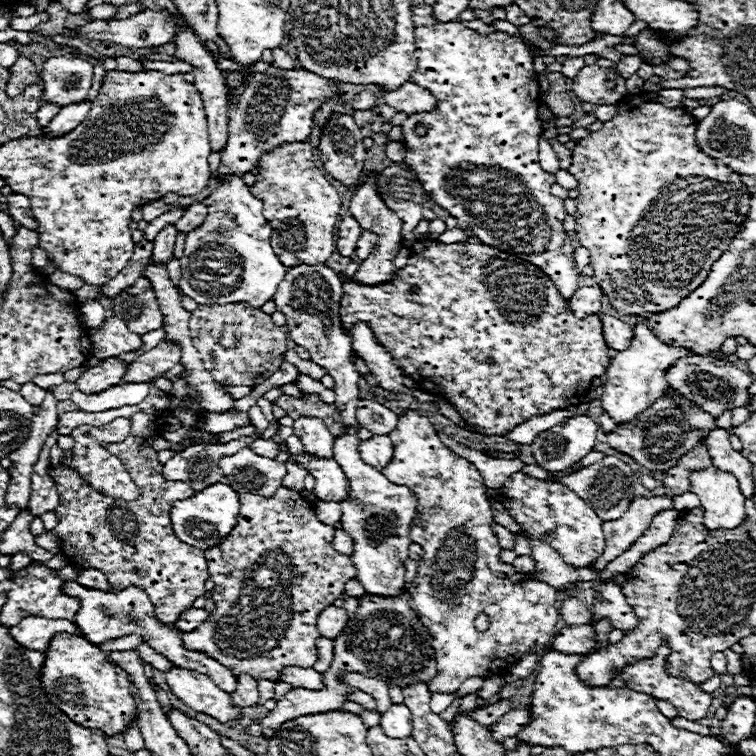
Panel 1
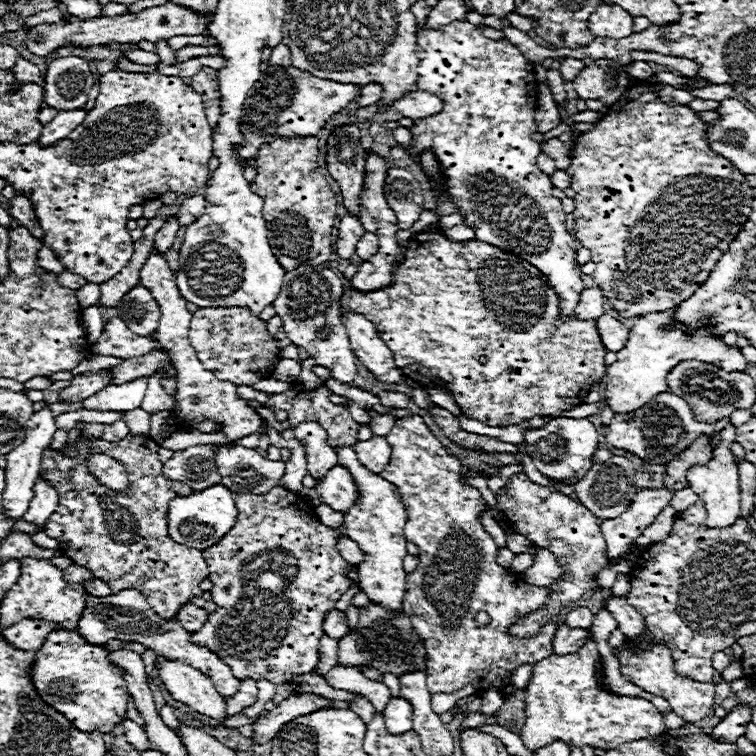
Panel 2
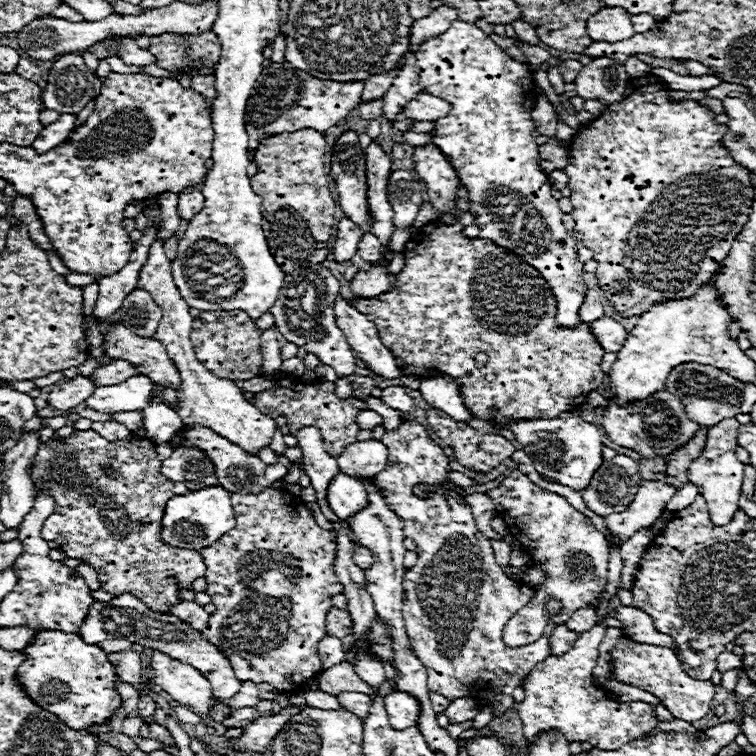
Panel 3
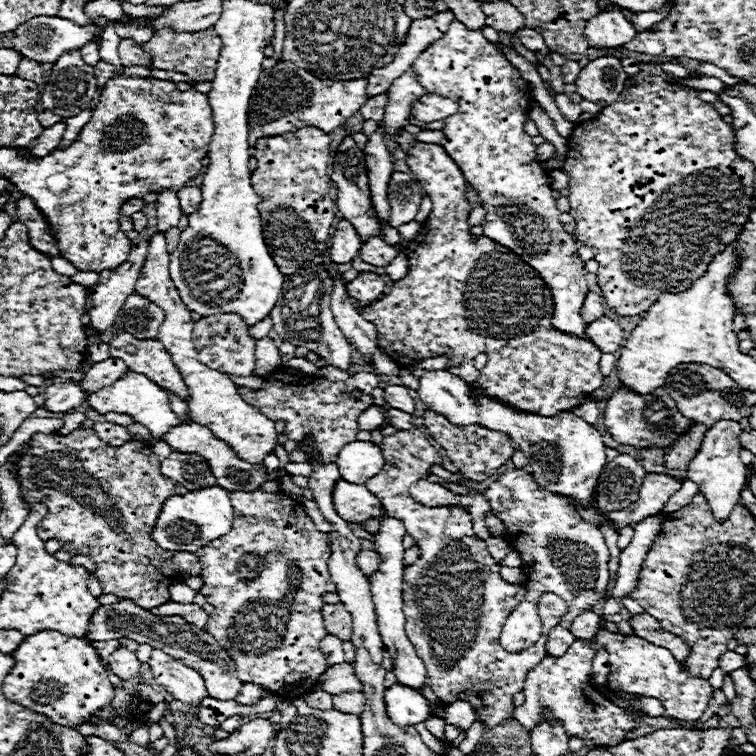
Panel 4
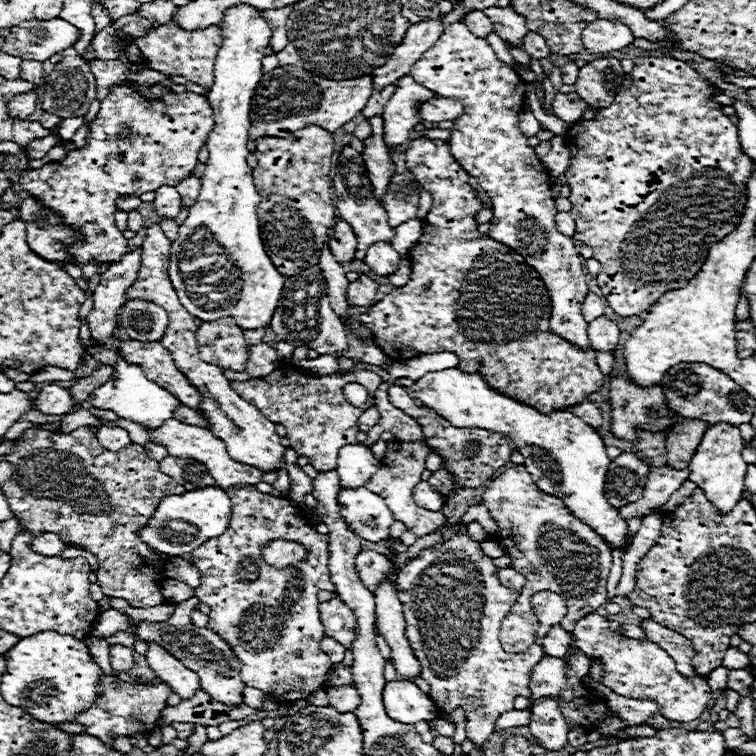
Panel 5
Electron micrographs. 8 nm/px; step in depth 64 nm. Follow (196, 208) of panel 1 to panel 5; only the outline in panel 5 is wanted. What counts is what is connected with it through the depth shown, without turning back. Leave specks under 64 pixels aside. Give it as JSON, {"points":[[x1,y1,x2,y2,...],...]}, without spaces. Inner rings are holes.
{"points":[[188,176,188,180,182,180,180,186,176,186,176,190,178,190,178,194,180,194,182,204,184,204,186,208,190,208,190,206,196,202,198,194,200,194,200,180,198,180,196,176]]}

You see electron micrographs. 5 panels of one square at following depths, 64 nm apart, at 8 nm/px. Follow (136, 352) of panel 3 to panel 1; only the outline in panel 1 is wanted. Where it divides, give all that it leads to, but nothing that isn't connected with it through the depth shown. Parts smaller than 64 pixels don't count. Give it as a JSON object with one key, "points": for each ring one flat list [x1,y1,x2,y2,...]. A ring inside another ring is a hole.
{"points":[[116,316,106,318,100,328,90,330,88,338,92,344,92,356,98,360,138,350,142,344,140,336,130,332,128,326,124,324,124,320,120,320]]}

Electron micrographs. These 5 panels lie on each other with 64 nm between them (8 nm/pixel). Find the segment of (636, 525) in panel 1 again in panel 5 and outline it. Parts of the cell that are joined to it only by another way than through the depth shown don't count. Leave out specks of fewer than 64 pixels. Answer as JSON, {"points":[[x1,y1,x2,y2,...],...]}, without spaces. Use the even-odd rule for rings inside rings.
{"points":[[668,466,652,468,644,484,642,498,620,508,620,516,624,520,630,520,652,514,654,508,662,508,668,502,668,498,688,480,688,474,690,474,688,468,684,470,672,470]]}

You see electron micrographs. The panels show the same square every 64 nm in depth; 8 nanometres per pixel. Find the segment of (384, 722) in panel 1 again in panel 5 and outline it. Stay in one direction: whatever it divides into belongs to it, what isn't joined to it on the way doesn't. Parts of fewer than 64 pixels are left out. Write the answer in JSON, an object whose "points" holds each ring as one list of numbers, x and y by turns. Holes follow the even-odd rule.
{"points":[[396,680,384,686,384,708,400,724,428,722,438,716,434,702,412,682]]}

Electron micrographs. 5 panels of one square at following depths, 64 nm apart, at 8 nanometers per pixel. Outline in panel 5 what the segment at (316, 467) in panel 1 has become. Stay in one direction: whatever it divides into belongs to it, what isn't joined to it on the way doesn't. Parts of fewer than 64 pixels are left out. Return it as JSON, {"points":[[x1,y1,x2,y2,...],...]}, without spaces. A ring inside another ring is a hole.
{"points":[[340,488,338,492,340,516,348,520,356,534,370,542,382,542,388,538,388,528,394,522,392,512,384,504,384,498,376,496,368,488]]}

